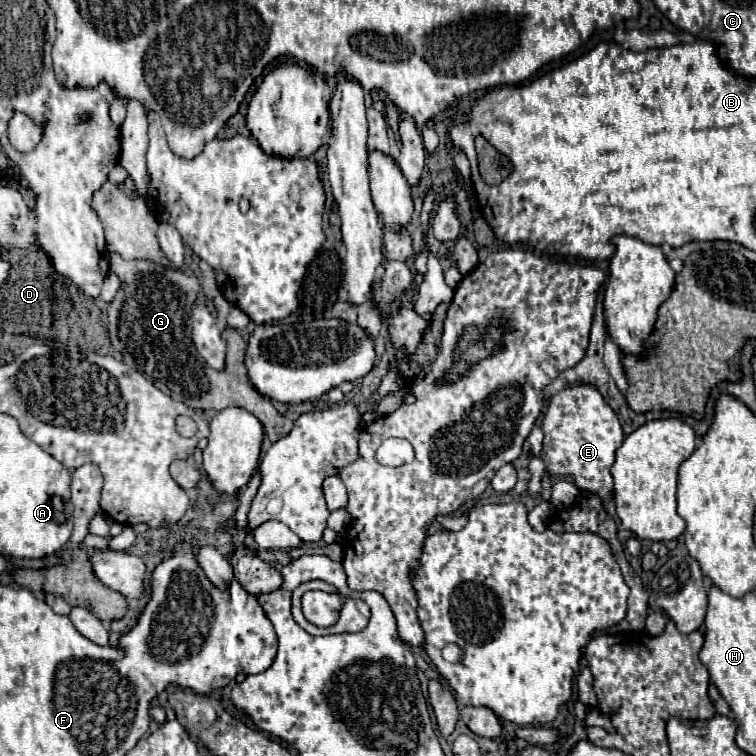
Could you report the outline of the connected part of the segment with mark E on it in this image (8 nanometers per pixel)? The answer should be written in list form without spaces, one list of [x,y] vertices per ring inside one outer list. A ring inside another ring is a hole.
[[[590,383],[570,385],[570,387],[560,389],[550,399],[550,403],[546,407],[546,413],[542,417],[542,431],[544,431],[544,441],[542,441],[542,455],[540,457],[542,457],[544,465],[546,465],[546,473],[560,475],[560,477],[570,475],[574,479],[574,485],[580,491],[592,491],[592,493],[600,495],[600,499],[604,503],[612,501],[610,467],[614,463],[614,453],[616,453],[618,445],[622,445],[622,441],[624,441],[624,433],[622,433],[622,427],[620,427],[620,421],[618,421],[616,413],[604,401],[600,391],[594,389],[594,385],[590,385]]]

